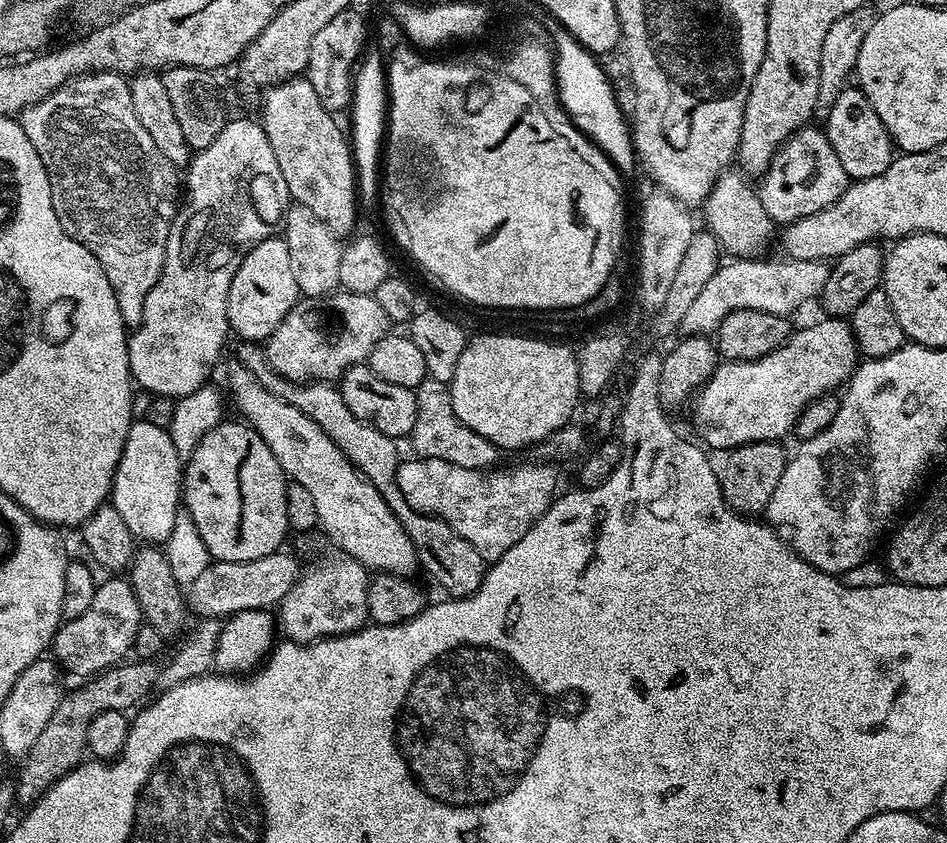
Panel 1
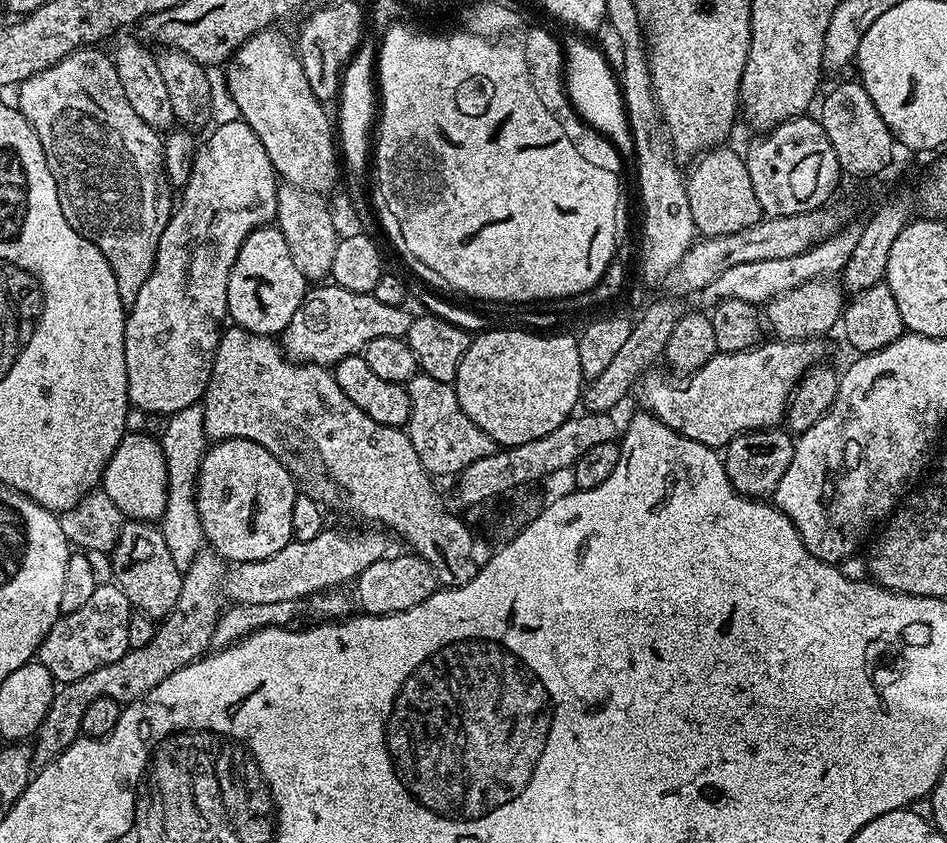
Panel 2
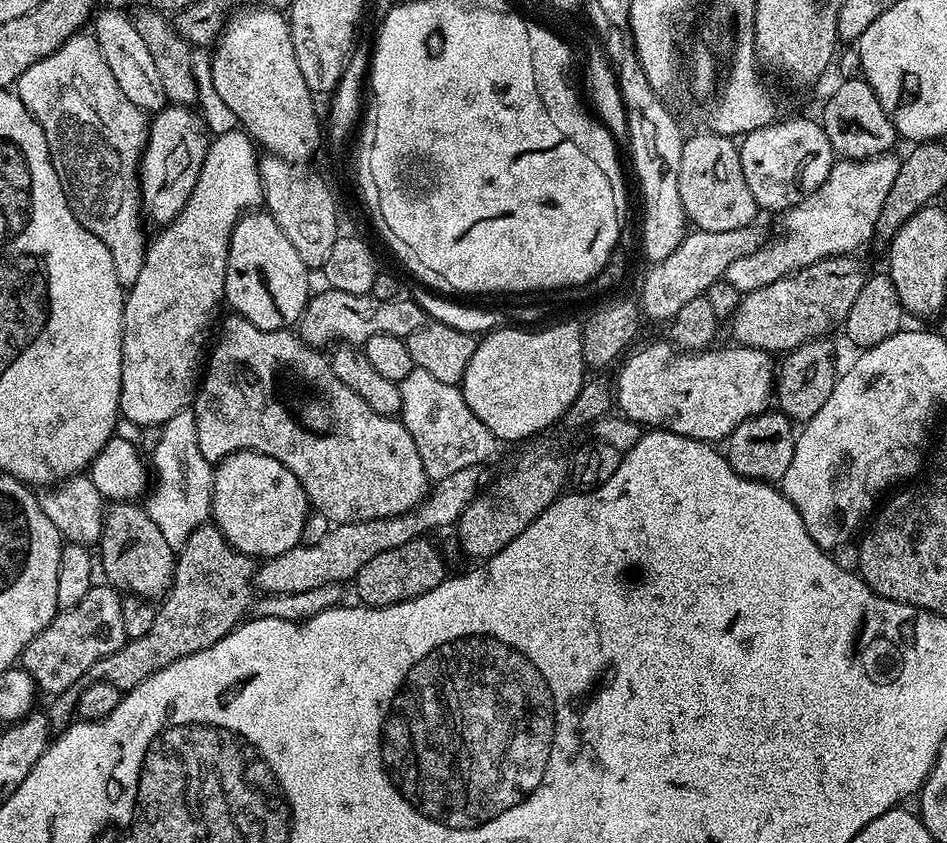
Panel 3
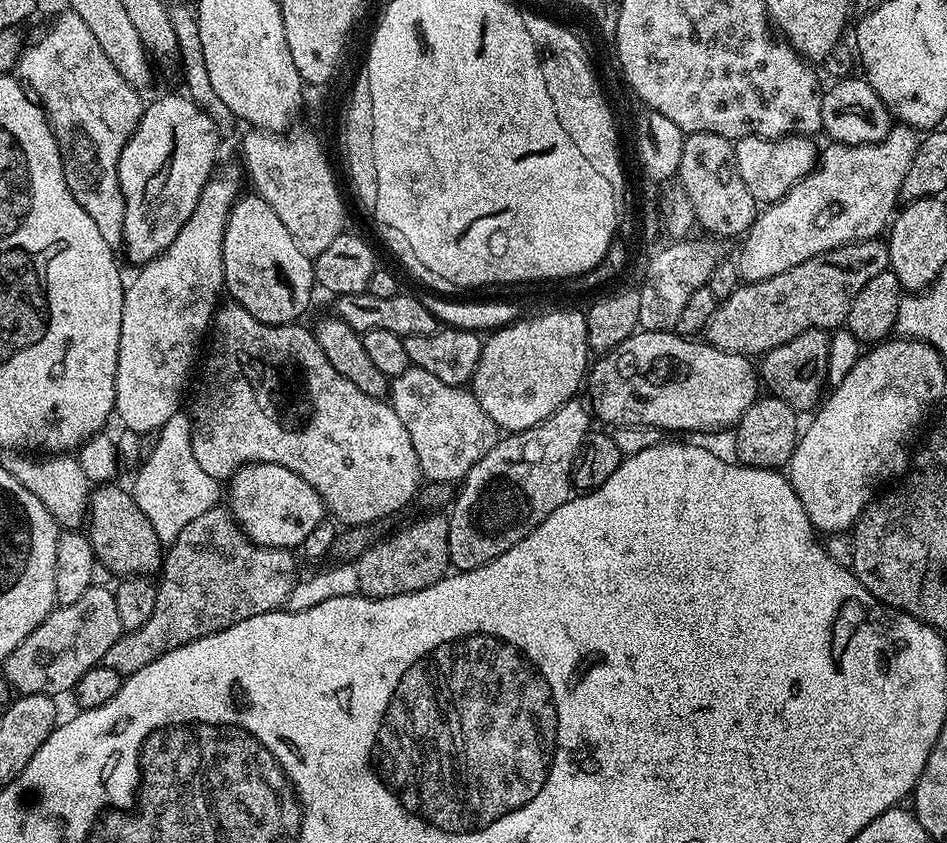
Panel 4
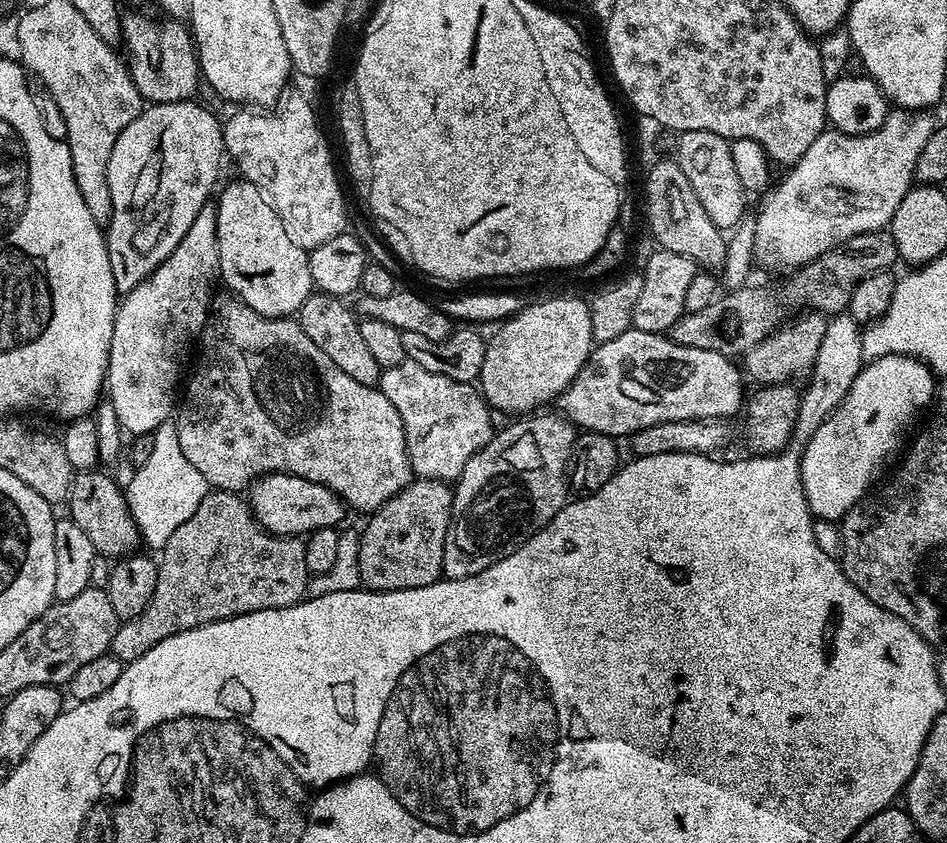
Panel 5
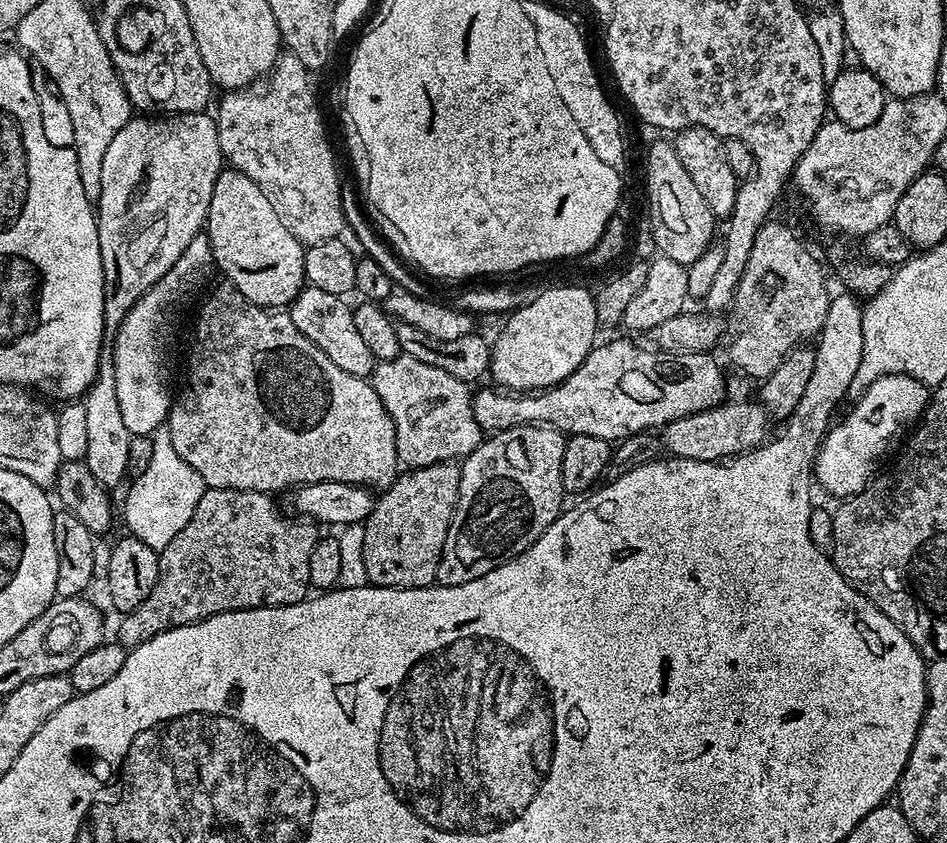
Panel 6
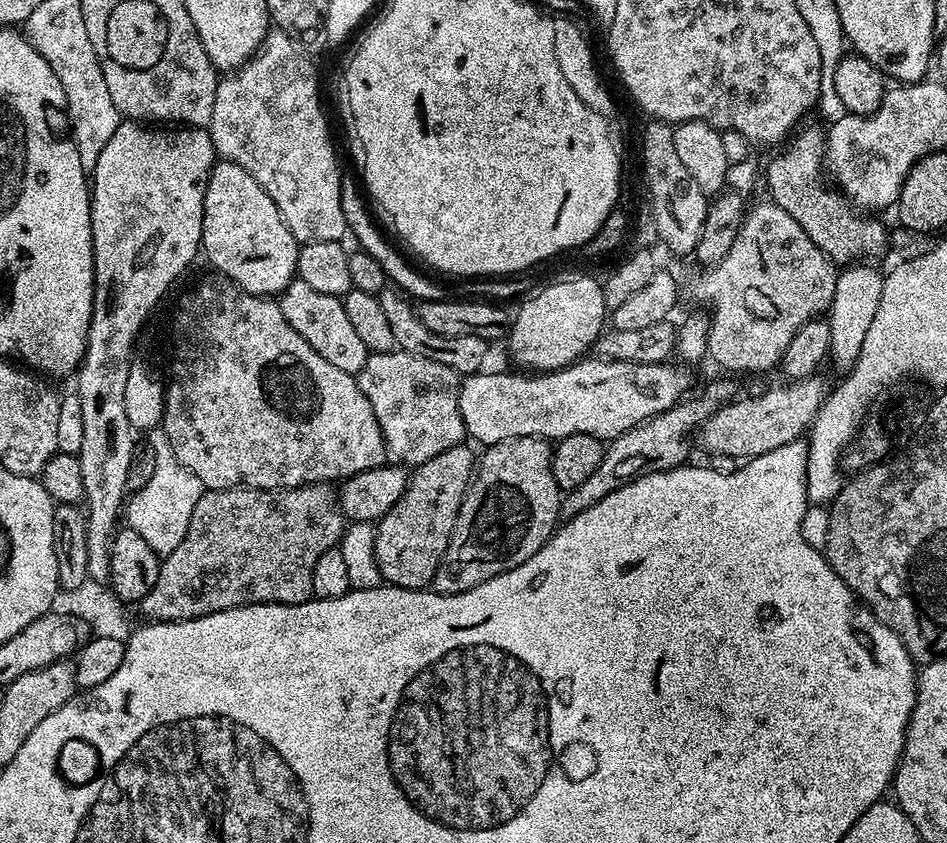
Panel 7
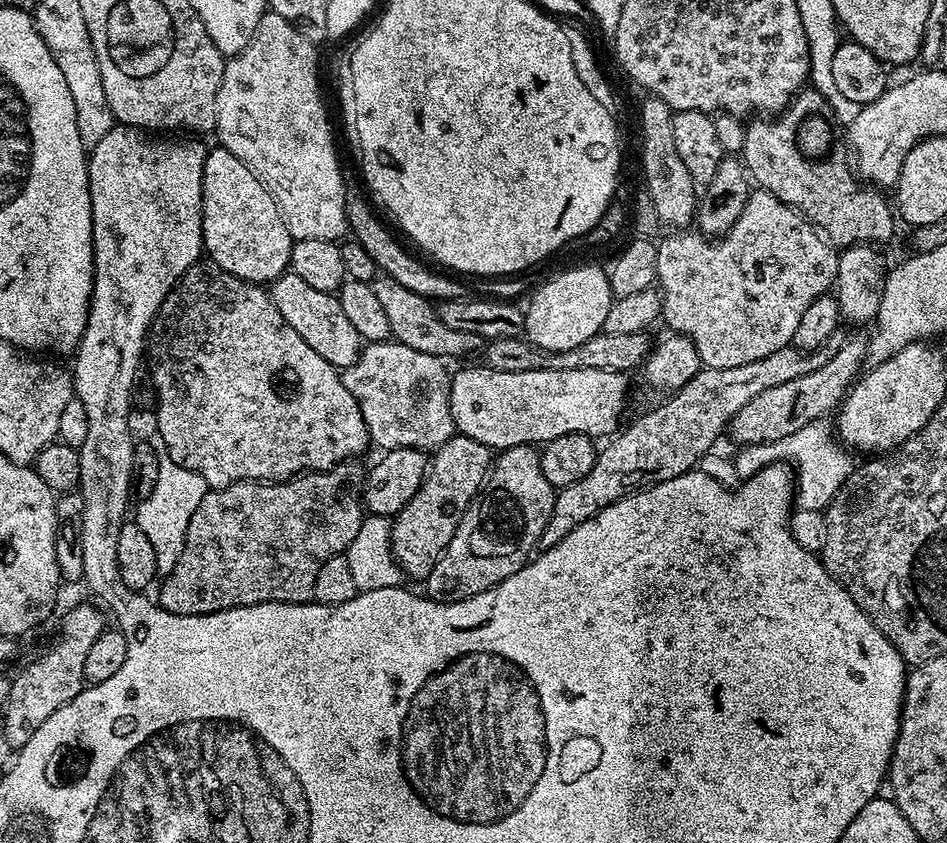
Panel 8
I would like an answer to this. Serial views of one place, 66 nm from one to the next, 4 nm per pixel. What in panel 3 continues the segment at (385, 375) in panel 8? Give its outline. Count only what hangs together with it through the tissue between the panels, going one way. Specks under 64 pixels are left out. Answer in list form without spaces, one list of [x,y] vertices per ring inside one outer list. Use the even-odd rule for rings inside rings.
[[[413,367],[412,372],[400,380],[399,386],[402,406],[398,416],[406,430],[410,430],[414,446],[418,446],[418,458],[422,458],[429,481],[435,482],[457,470],[466,470],[466,466],[483,465],[484,460],[491,458],[492,451],[498,447],[497,438],[482,426],[478,414],[466,406],[466,398],[457,385],[441,382],[426,374],[426,370]]]

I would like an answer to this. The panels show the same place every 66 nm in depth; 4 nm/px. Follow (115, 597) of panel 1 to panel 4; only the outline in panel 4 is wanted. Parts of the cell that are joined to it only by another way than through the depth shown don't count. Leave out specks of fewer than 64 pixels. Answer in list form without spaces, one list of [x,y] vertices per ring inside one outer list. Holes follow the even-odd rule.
[[[88,588],[78,602],[53,608],[52,613],[30,635],[10,650],[8,657],[2,661],[2,679],[9,684],[13,693],[22,696],[46,694],[56,698],[59,692],[71,693],[82,674],[103,661],[106,650],[118,642],[123,632],[122,622],[118,622],[113,589]]]

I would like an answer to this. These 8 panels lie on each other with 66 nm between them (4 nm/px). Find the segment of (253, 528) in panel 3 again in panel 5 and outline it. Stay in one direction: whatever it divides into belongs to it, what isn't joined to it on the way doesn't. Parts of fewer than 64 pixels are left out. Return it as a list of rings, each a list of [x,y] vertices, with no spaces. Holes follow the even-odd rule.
[[[269,472],[252,481],[246,492],[248,505],[257,522],[275,536],[307,537],[308,533],[323,528],[336,528],[344,520],[346,505],[334,490],[306,478],[285,472]]]

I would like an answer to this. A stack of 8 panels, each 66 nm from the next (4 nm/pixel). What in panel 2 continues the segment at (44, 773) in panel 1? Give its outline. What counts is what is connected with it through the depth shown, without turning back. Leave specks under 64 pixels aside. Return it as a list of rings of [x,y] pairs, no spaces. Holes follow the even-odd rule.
[[[201,550],[191,557],[189,564],[192,565],[184,572],[182,594],[178,594],[178,602],[170,615],[157,623],[154,638],[150,638],[150,646],[129,648],[125,656],[118,658],[118,662],[98,666],[98,670],[90,670],[90,674],[82,674],[82,678],[57,687],[56,696],[50,702],[50,710],[46,710],[46,718],[42,718],[42,726],[34,737],[34,760],[37,765],[49,764],[75,740],[80,739],[82,714],[86,714],[86,706],[90,706],[90,702],[103,696],[116,700],[122,706],[134,700],[142,700],[150,690],[154,690],[154,686],[170,678],[170,674],[205,655],[209,649],[208,643],[217,635],[215,624],[222,613],[221,586],[226,564],[211,550]]]

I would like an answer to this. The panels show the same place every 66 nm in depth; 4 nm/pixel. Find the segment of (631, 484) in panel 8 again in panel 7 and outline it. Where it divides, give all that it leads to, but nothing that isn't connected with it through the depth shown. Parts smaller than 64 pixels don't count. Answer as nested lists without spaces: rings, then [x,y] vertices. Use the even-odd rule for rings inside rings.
[[[712,380],[697,396],[689,395],[670,410],[651,416],[646,422],[623,432],[618,439],[611,441],[605,447],[604,457],[602,463],[598,465],[598,470],[594,470],[594,474],[590,474],[590,478],[586,478],[582,486],[578,486],[563,497],[563,515],[568,518],[578,515],[582,510],[594,506],[594,502],[606,498],[606,494],[618,490],[643,473],[680,467],[689,459],[688,444],[684,441],[688,432],[695,433],[700,425],[706,422],[706,418],[710,418],[710,414],[714,414],[737,395],[735,392],[736,388],[730,381]]]

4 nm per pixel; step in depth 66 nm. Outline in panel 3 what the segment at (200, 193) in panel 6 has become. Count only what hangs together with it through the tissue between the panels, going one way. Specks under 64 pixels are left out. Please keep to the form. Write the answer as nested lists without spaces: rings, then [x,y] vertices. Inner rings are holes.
[[[166,106],[151,117],[148,142],[140,158],[142,212],[159,226],[166,226],[186,206],[210,143],[210,133],[200,114],[188,106]]]

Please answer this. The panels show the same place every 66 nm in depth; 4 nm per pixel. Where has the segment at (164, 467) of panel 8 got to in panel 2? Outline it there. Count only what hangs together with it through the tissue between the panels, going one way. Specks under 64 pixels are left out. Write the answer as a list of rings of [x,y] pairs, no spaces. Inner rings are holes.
[[[191,404],[186,406],[186,410],[178,410],[173,416],[167,417],[162,443],[168,471],[168,501],[158,527],[166,538],[166,546],[170,546],[170,554],[178,558],[191,558],[206,544],[196,505],[196,476],[200,473],[200,457],[206,448],[203,407]]]

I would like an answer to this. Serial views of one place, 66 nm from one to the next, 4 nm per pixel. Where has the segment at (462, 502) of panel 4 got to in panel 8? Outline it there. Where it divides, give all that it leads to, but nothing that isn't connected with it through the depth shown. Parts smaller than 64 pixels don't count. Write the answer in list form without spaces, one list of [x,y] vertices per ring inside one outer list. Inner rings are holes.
[[[523,444],[503,449],[493,459],[484,487],[460,516],[458,526],[454,530],[454,538],[450,538],[448,548],[443,556],[438,558],[434,570],[430,570],[426,581],[428,599],[437,600],[443,604],[465,600],[474,594],[482,594],[486,590],[495,588],[497,584],[510,578],[510,574],[524,567],[539,545],[542,530],[546,530],[546,522],[550,522],[556,494],[557,489],[552,488],[550,482],[546,482],[546,478],[542,475],[540,454],[533,445]]]

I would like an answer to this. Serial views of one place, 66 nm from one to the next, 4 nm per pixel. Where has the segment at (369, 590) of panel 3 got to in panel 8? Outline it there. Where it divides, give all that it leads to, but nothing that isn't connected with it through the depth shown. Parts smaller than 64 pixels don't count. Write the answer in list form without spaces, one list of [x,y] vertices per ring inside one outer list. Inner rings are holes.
[[[453,434],[441,448],[431,453],[418,494],[414,494],[391,521],[392,557],[409,581],[427,581],[430,570],[434,570],[438,558],[448,548],[450,538],[454,538],[460,516],[484,487],[493,459],[493,449],[459,434]]]

